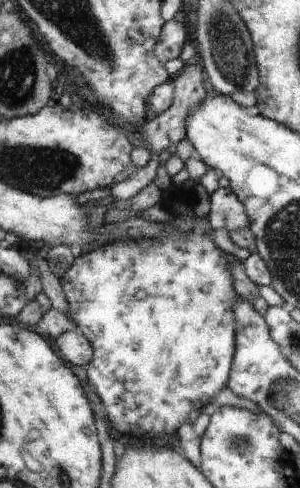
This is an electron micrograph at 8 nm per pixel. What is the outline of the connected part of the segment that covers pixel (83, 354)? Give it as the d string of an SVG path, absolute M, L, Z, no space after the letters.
M80 330L68 331L56 338L60 352L68 362L88 368L95 359L95 348L92 341Z

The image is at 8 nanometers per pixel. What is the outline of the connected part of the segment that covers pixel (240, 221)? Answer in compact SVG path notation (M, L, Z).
M233 187L220 188L211 198L210 222L214 229L242 230L249 226L246 206Z

